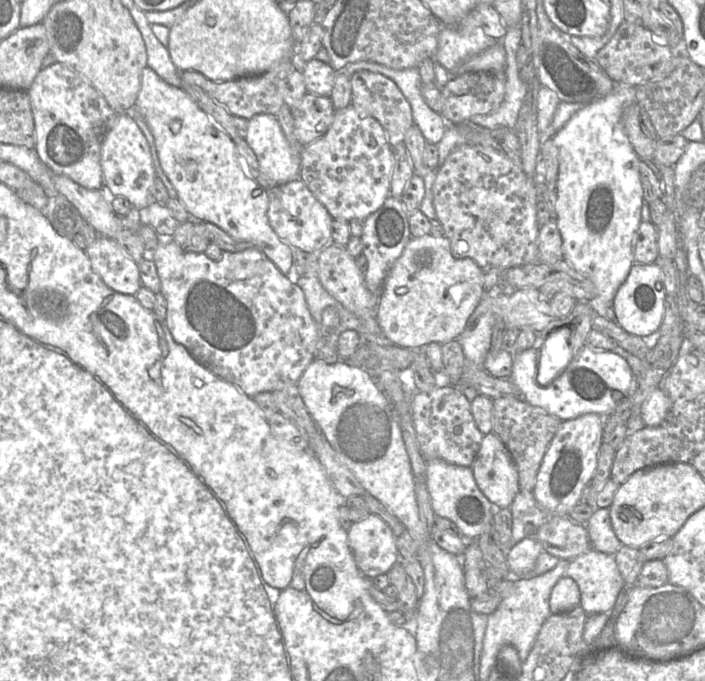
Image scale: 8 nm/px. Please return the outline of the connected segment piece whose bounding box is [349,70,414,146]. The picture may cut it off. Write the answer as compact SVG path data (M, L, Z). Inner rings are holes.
M366 70L350 76L351 104L358 110L375 118L386 132L390 146L402 143L407 130L414 125L412 109L398 86L388 77Z

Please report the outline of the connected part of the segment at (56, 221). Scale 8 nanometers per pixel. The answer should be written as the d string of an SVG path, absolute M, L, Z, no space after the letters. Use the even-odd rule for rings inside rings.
M63 195L49 196L41 212L51 226L62 236L72 237L87 224L77 208Z

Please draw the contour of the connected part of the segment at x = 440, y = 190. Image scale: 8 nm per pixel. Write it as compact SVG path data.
M479 144L455 148L436 169L432 187L433 206L453 257L470 258L482 269L509 269L540 262L536 202L538 187L521 168L502 151Z

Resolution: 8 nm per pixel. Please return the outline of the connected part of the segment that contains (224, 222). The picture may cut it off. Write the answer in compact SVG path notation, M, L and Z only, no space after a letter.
M148 66L141 75L141 88L133 109L149 126L159 161L165 175L177 191L178 198L191 219L212 223L237 240L252 243L286 276L295 277L294 249L282 241L269 224L267 190L261 187L239 162L234 141L215 124L197 103L180 87L165 82Z

